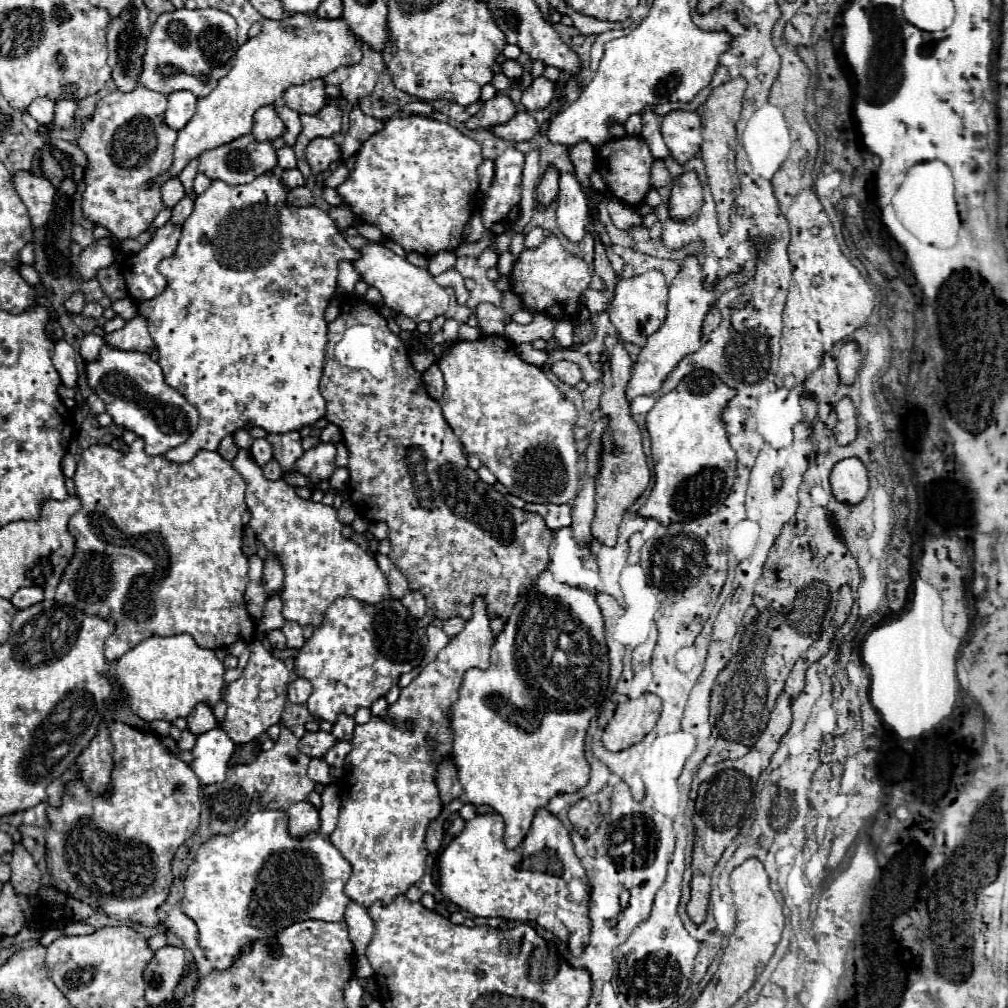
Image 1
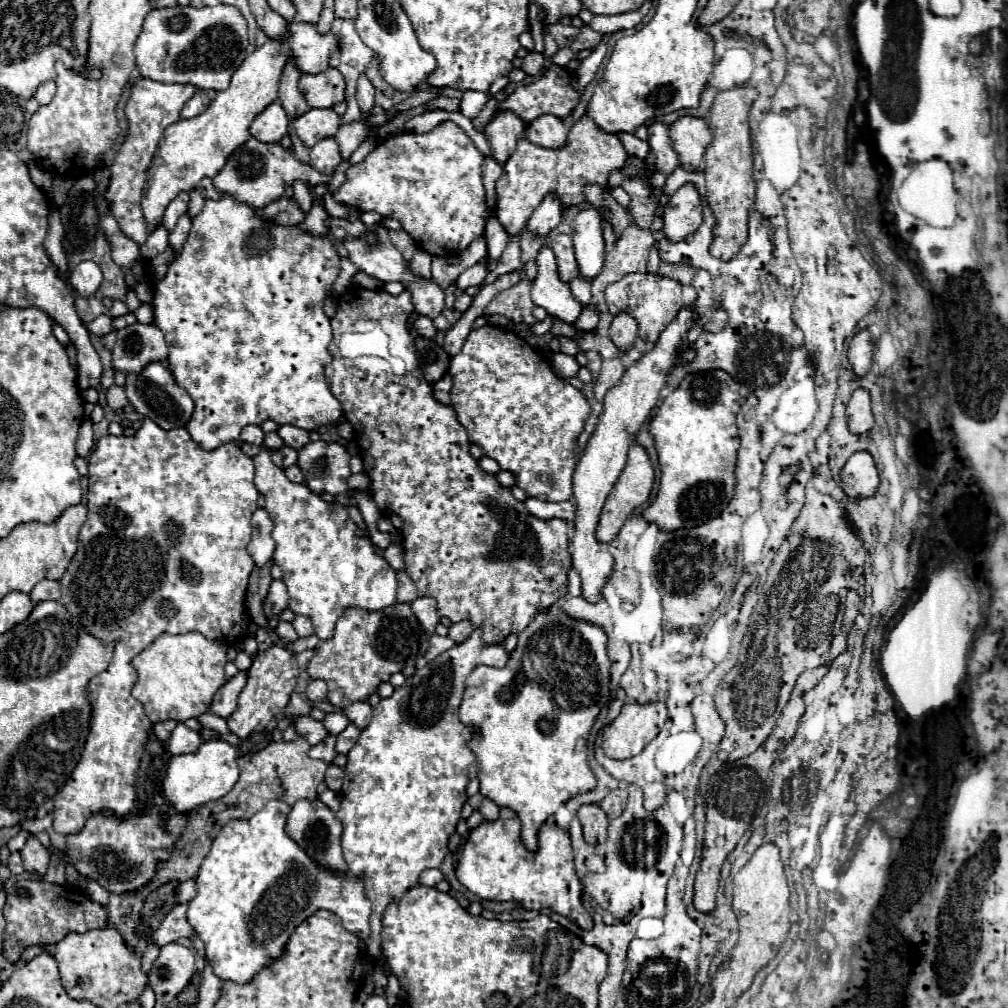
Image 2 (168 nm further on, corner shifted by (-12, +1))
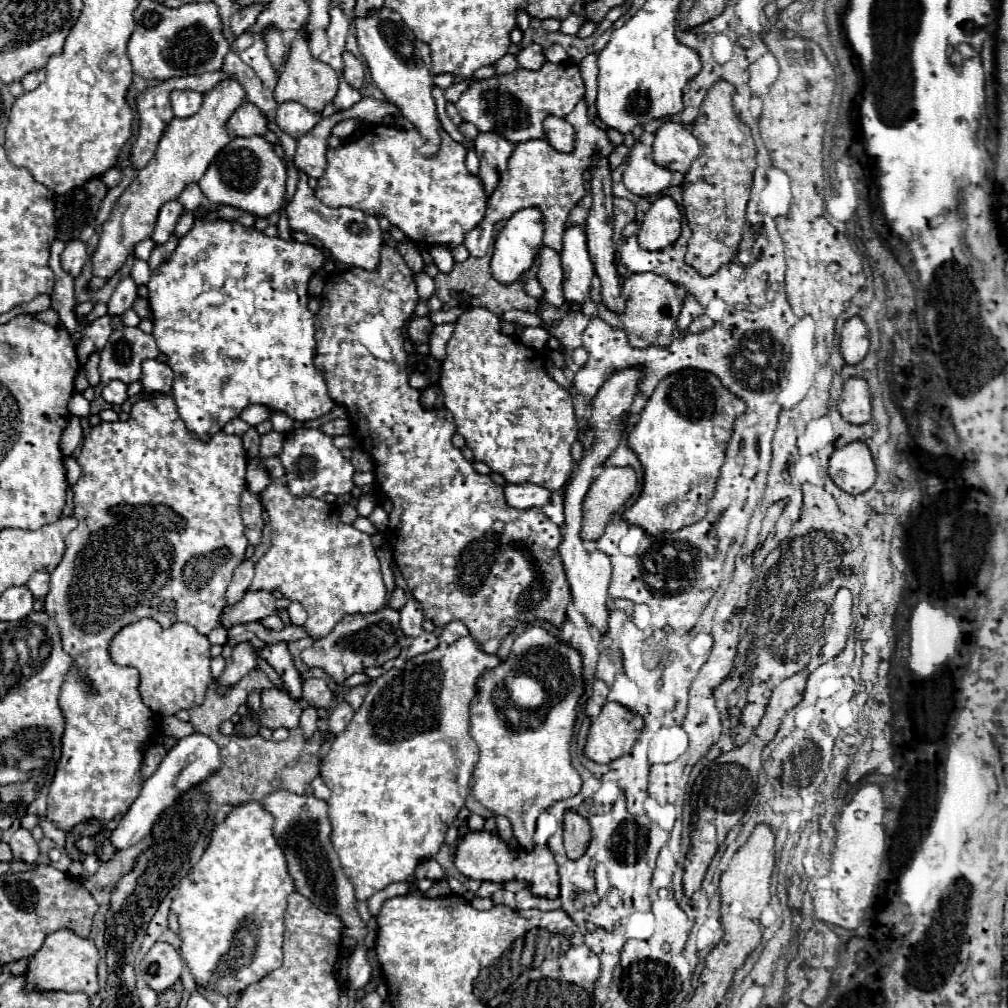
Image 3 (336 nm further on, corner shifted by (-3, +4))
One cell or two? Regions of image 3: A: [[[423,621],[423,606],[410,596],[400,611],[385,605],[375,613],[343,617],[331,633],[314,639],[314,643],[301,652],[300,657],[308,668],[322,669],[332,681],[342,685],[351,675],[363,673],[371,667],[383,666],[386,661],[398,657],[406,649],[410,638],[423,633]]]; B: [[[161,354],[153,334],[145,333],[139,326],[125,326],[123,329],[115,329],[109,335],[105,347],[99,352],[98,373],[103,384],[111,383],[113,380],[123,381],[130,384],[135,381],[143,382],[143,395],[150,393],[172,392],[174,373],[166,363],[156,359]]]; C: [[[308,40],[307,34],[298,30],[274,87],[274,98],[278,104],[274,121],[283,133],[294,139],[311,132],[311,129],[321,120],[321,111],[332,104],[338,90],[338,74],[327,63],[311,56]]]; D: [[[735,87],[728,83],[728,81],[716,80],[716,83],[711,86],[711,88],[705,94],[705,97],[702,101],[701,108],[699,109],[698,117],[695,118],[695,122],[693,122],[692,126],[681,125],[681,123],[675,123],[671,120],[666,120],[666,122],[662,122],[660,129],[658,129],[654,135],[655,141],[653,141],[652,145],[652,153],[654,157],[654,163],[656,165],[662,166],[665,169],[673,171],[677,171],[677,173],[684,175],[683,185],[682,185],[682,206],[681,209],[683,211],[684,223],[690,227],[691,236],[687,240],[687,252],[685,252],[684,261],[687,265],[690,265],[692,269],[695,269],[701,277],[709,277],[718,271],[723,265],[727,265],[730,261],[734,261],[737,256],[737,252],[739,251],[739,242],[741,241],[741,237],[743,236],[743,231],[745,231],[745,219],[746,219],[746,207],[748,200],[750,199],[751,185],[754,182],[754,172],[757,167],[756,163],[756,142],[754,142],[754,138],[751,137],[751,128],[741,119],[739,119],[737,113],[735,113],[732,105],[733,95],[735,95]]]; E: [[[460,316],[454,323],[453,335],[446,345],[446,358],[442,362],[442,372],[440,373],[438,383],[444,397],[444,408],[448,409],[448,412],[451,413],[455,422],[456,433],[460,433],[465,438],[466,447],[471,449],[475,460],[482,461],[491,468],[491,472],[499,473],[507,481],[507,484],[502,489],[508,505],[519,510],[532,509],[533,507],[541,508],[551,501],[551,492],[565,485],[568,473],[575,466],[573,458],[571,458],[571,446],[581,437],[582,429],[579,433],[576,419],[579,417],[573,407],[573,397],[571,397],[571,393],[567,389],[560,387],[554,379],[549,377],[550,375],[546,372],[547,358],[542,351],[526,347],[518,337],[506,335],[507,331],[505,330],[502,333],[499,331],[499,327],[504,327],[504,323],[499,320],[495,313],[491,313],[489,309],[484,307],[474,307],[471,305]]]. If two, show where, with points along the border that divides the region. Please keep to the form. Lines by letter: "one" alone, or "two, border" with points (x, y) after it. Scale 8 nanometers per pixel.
A: two, border (400, 611), (399, 626), (402, 632), (409, 638)
B: two, border (155, 359), (147, 358), (141, 364), (140, 380)
C: two, border (278, 104), (285, 101), (295, 101), (302, 104), (308, 110), (319, 114)
D: two, border (690, 126), (692, 135), (700, 147), (700, 152), (690, 163), (684, 175)
E: two, border (507, 483), (532, 482), (540, 484), (551, 491)

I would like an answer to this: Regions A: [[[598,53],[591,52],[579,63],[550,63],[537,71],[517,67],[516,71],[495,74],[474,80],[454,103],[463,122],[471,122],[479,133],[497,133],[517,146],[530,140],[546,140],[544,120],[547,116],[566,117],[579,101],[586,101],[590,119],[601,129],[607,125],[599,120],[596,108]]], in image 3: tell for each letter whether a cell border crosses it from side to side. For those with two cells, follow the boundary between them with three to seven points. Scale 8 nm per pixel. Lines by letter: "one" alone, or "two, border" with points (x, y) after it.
A: two, border (578, 63), (584, 84), (584, 99)

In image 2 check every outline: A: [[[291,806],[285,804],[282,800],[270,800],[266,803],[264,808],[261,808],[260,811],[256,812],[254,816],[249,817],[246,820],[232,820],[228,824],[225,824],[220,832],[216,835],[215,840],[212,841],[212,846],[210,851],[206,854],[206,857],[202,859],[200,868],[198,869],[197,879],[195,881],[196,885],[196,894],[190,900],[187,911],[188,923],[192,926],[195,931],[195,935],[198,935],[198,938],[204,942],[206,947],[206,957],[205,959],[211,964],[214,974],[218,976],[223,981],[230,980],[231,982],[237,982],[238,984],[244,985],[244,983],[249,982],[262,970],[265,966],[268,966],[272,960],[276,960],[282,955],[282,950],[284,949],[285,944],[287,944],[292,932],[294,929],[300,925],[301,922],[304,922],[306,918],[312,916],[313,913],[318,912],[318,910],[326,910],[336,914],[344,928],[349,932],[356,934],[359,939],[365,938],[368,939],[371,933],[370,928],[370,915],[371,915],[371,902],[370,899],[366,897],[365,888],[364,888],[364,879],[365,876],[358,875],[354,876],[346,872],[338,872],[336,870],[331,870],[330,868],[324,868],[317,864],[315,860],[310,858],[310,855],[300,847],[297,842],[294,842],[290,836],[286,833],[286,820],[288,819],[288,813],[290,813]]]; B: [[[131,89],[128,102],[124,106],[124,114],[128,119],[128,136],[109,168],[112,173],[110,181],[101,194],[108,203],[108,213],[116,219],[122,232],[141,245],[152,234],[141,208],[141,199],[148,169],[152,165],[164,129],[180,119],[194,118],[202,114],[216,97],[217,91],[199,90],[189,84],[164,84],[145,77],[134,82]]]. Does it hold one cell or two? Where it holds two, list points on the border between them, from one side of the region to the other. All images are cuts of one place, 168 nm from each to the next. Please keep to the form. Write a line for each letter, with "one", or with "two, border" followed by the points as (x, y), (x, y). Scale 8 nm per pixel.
A: one
B: two, border (198, 89), (179, 111), (181, 118)

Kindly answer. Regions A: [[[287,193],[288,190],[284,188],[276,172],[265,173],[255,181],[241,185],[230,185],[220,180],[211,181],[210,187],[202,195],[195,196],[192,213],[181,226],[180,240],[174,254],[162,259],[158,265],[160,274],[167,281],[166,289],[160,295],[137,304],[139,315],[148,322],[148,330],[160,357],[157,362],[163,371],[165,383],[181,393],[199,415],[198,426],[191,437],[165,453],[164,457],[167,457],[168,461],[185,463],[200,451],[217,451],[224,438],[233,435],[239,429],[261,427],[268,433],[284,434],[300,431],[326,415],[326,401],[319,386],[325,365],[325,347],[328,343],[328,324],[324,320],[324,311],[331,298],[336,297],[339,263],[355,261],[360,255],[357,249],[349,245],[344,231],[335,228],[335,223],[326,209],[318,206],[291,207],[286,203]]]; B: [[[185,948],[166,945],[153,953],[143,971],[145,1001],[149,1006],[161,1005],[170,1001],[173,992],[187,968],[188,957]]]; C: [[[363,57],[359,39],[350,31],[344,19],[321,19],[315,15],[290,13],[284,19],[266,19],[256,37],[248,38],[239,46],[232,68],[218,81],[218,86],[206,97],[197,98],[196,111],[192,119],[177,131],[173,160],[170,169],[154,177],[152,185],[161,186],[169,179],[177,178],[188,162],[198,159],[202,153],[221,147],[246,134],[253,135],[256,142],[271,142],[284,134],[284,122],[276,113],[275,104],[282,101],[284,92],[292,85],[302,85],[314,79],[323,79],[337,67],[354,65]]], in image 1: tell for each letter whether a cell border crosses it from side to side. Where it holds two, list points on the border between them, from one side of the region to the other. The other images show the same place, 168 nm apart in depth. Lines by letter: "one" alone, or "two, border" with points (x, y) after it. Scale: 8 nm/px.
A: one
B: one
C: two, border (274, 106), (272, 104), (261, 106), (253, 114), (251, 133)

